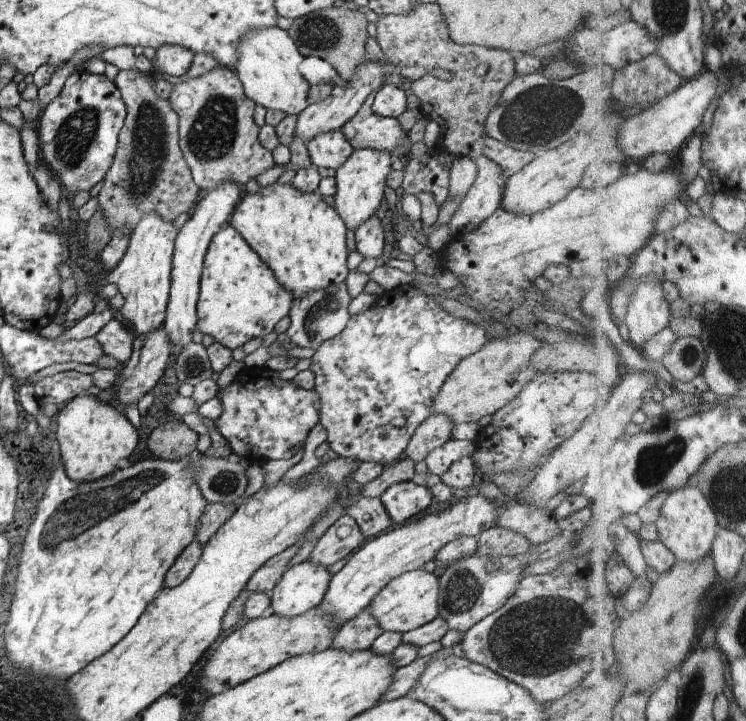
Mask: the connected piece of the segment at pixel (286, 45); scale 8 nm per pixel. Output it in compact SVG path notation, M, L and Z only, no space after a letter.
M260 26L244 32L244 36L240 38L234 71L246 96L257 105L286 115L298 115L309 105L308 92L311 86L299 71L302 60L304 57L288 31L278 26Z

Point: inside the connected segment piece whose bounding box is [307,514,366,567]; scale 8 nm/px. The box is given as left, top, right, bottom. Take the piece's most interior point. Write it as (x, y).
(342, 538)

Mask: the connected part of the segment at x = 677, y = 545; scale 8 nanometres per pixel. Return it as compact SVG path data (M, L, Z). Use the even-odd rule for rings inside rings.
M686 487L670 494L658 520L661 540L667 544L679 559L696 562L712 555L716 541L724 530L719 514L708 500L707 494L698 487Z

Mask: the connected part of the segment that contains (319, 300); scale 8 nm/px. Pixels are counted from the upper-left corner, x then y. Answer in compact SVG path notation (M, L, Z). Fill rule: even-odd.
M338 282L320 290L312 290L310 294L304 294L302 298L292 301L289 314L290 326L285 331L283 339L287 346L303 346L310 350L318 350L323 342L340 334L351 317L348 313L348 305L351 302L345 282Z

